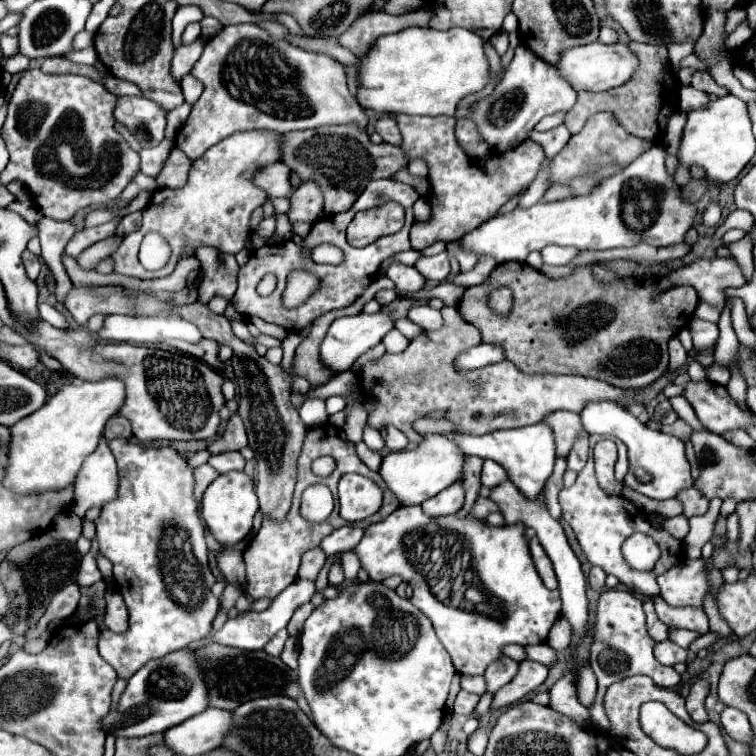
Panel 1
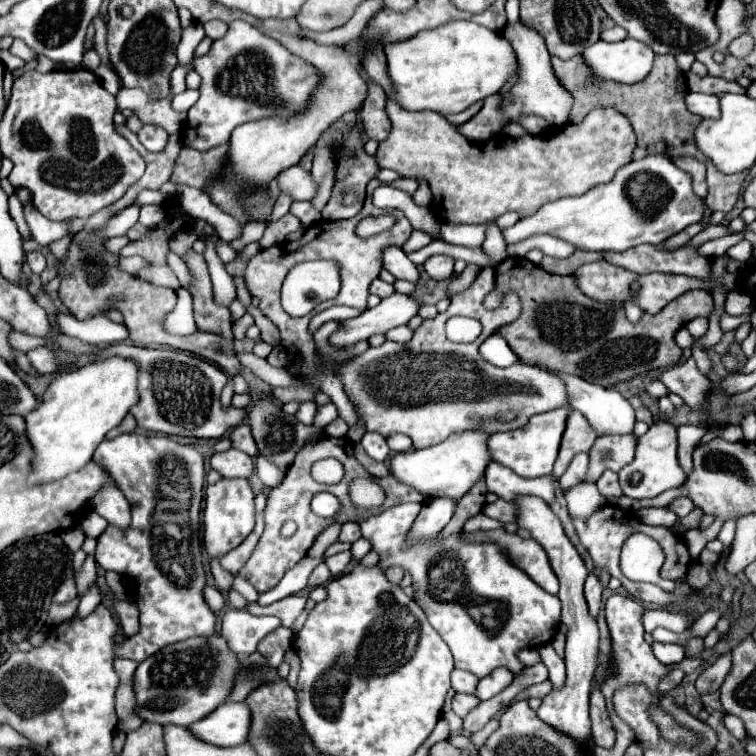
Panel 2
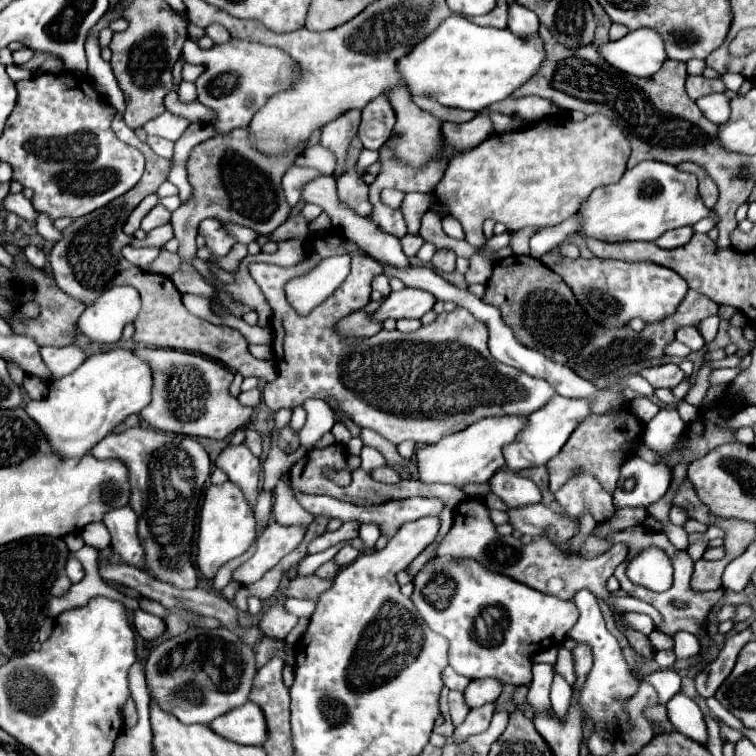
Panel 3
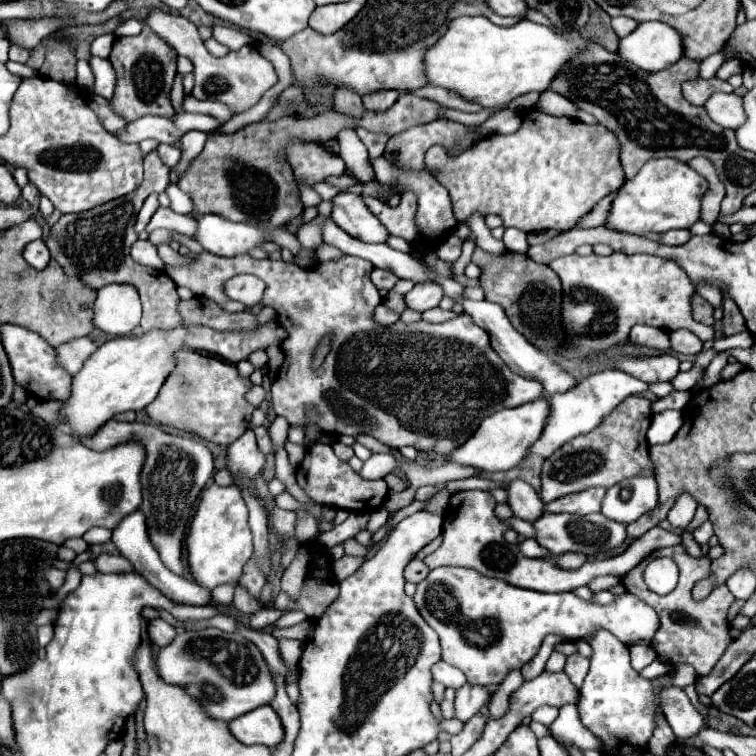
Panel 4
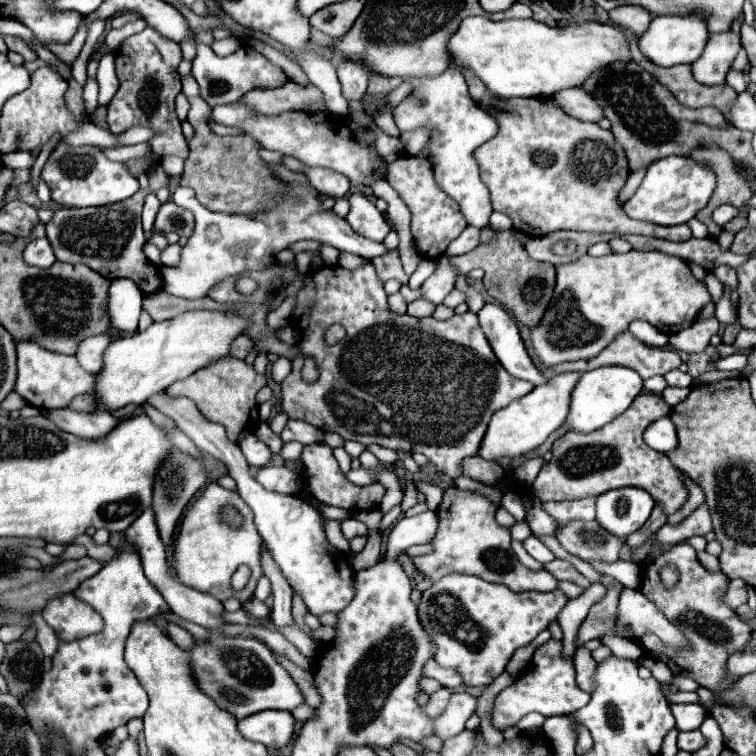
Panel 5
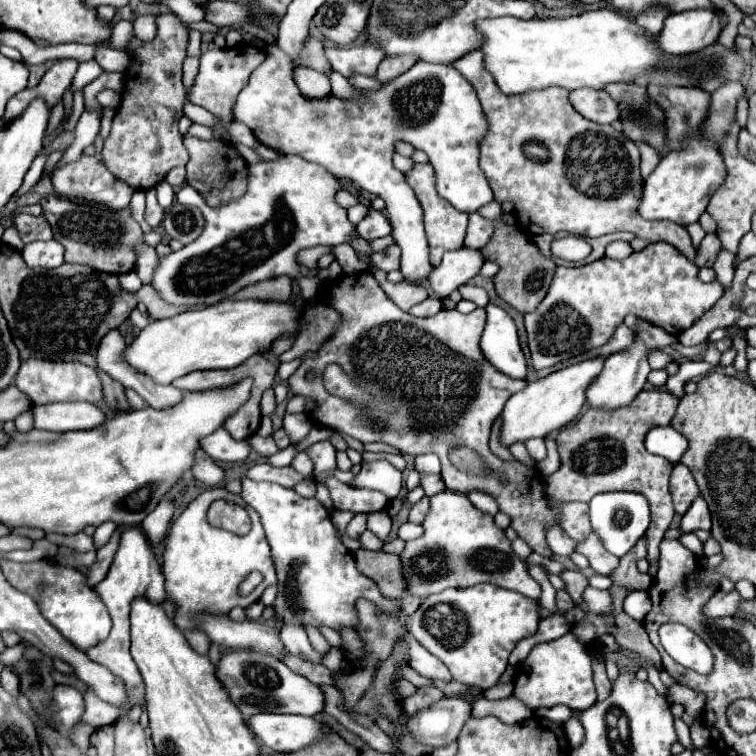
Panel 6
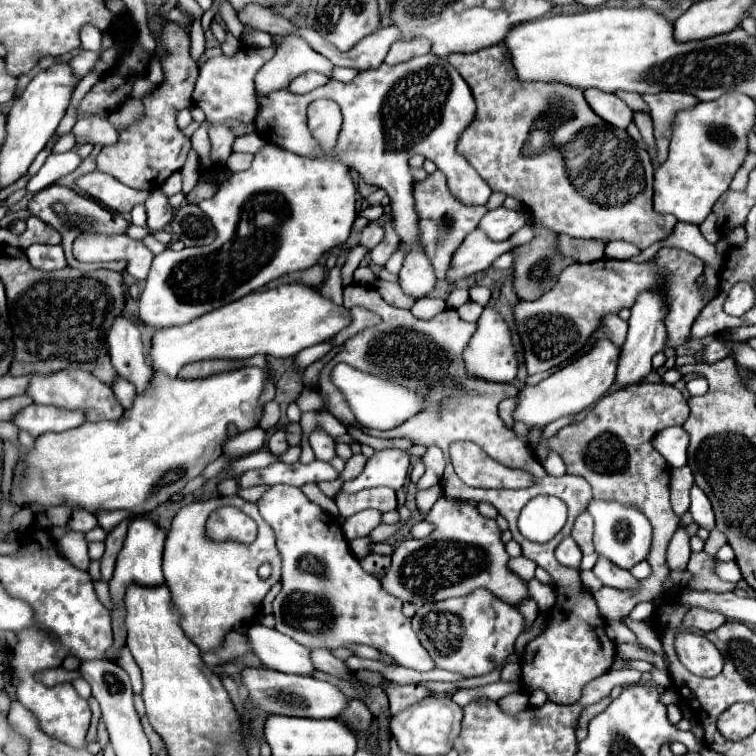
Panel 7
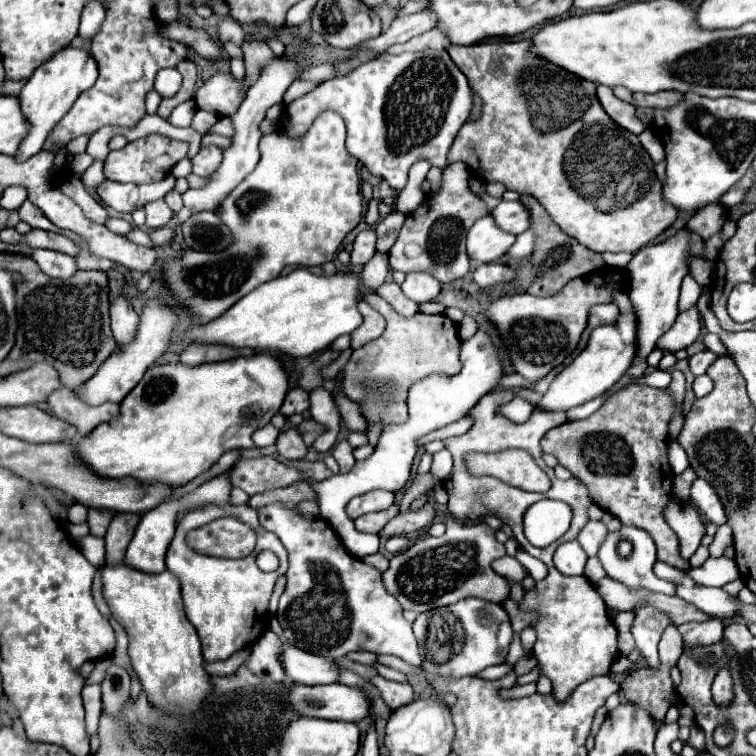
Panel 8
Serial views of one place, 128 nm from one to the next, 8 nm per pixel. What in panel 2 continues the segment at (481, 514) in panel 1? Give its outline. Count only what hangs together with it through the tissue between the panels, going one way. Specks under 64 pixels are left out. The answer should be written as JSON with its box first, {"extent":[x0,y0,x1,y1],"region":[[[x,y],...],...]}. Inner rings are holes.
{"extent":[482,498,516,522],"region":[[[500,498],[492,504],[484,504],[482,512],[494,520],[500,520],[500,522],[514,522],[516,520],[516,506],[512,502],[500,500]]]}

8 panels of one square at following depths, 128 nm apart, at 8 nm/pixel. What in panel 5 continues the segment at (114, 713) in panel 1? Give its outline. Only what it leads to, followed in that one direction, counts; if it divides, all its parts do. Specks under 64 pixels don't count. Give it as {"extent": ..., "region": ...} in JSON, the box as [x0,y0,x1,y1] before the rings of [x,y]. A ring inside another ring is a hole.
{"extent":[190,636,304,720],"region":[[[212,636],[210,640],[196,640],[196,644],[192,646],[190,654],[190,668],[192,668],[192,676],[198,684],[198,688],[210,696],[218,708],[224,708],[226,712],[232,712],[232,716],[236,716],[238,720],[256,714],[260,710],[292,710],[298,704],[304,702],[298,686],[292,682],[292,678],[288,676],[288,672],[276,662],[274,654],[268,650],[268,646],[256,638],[228,638],[228,636]]]}

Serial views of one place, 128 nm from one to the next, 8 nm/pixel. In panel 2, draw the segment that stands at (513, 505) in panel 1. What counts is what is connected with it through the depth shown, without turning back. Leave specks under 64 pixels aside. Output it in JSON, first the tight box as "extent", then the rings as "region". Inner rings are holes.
{"extent":[516,496,598,742],"region":[[[518,496],[516,498],[516,524],[518,528],[526,528],[532,532],[532,538],[548,552],[552,570],[556,572],[560,580],[560,592],[558,598],[562,600],[562,622],[568,626],[568,640],[566,640],[566,682],[562,688],[554,688],[538,708],[538,716],[558,728],[560,732],[566,732],[574,736],[580,742],[586,742],[592,734],[592,722],[588,716],[588,696],[590,686],[596,670],[596,654],[598,654],[598,626],[596,620],[588,612],[588,604],[584,600],[584,580],[588,576],[588,570],[572,546],[572,542],[566,538],[560,520],[552,512],[552,508],[536,498],[536,496]]]}

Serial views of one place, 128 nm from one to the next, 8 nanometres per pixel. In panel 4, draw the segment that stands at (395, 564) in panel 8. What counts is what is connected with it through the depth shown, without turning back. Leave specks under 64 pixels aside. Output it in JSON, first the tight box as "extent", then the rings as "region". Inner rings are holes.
{"extent":[424,490,714,592],"region":[[[462,490],[462,492],[454,494],[450,498],[446,512],[444,512],[442,546],[434,554],[426,556],[424,564],[428,568],[438,568],[438,566],[474,568],[484,576],[500,578],[512,586],[528,588],[528,590],[536,590],[536,592],[572,592],[580,586],[588,586],[598,576],[618,576],[620,578],[622,574],[632,570],[650,552],[664,548],[664,546],[680,544],[678,534],[662,530],[662,528],[652,528],[646,534],[642,534],[640,538],[632,540],[632,544],[616,556],[588,560],[576,570],[564,570],[556,564],[556,558],[552,558],[552,556],[550,558],[526,558],[516,544],[505,542],[504,534],[511,528],[495,516],[496,504],[496,500],[484,490]],[[704,522],[698,530],[694,530],[694,538],[696,538],[696,542],[698,542],[700,546],[706,544],[712,534],[714,534],[714,530],[712,530],[712,524],[710,524],[710,522]]]}

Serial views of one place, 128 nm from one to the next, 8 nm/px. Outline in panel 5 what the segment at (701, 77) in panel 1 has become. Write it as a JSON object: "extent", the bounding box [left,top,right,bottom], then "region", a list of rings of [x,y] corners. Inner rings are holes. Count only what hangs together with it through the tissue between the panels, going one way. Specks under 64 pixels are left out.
{"extent":[630,36,736,112],"region":[[[638,36],[632,38],[630,42],[630,52],[632,58],[642,62],[644,68],[654,74],[684,106],[688,108],[702,108],[702,106],[716,106],[722,112],[732,104],[736,98],[736,92],[728,84],[720,86],[704,86],[694,80],[690,66],[672,66],[672,68],[660,68],[650,64],[638,50]]]}

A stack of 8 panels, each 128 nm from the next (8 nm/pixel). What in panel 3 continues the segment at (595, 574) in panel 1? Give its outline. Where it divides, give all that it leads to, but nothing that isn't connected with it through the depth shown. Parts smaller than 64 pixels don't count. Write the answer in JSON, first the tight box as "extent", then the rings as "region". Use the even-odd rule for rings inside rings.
{"extent":[568,588,638,728],"region":[[[584,588],[584,590],[576,592],[574,604],[580,610],[580,618],[574,624],[574,628],[568,632],[568,636],[574,638],[574,640],[590,644],[590,648],[594,652],[594,666],[592,666],[592,670],[588,674],[588,680],[586,680],[586,684],[582,688],[582,694],[580,694],[580,704],[584,708],[584,716],[592,722],[606,720],[606,722],[616,722],[620,728],[628,728],[628,716],[622,712],[620,700],[630,698],[638,690],[638,680],[632,678],[630,668],[628,668],[628,664],[622,656],[620,644],[616,642],[616,638],[604,626],[604,618],[602,618],[602,612],[600,612],[598,598],[590,590]]]}

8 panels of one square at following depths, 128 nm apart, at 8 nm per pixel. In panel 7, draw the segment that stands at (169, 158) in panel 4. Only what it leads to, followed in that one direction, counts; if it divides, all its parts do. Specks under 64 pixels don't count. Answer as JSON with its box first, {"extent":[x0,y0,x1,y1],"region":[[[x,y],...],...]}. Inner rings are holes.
{"extent":[162,172,182,196],"region":[[[174,172],[174,174],[164,182],[162,190],[164,190],[166,196],[172,196],[172,194],[176,194],[176,192],[182,192],[182,172]]]}

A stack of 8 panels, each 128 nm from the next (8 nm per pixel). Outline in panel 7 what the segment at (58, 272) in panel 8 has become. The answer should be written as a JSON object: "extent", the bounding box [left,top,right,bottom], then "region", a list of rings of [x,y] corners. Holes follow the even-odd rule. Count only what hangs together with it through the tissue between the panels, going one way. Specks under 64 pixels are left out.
{"extent":[26,244,66,270],"region":[[[32,244],[32,248],[26,248],[26,256],[28,256],[30,264],[40,270],[60,270],[66,266],[62,246]]]}

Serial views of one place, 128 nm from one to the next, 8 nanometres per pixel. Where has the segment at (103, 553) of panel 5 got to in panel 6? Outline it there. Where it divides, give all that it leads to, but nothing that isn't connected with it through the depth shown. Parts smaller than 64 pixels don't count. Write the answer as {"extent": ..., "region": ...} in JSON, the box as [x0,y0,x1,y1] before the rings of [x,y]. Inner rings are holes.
{"extent":[46,532,96,552],"region":[[[84,532],[80,534],[72,534],[72,536],[64,536],[64,534],[46,534],[46,540],[58,544],[58,546],[66,546],[72,548],[76,552],[88,552],[88,550],[96,550],[94,542],[90,536],[86,536]]]}

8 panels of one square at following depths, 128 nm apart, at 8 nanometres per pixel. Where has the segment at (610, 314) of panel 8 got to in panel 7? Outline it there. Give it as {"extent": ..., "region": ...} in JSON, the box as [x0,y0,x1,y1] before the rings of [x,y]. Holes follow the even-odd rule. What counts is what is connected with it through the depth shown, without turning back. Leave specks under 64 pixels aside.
{"extent":[592,316,628,348],"region":[[[606,316],[604,324],[596,330],[596,334],[592,338],[612,340],[620,348],[626,340],[626,330],[628,330],[628,324],[620,316]]]}

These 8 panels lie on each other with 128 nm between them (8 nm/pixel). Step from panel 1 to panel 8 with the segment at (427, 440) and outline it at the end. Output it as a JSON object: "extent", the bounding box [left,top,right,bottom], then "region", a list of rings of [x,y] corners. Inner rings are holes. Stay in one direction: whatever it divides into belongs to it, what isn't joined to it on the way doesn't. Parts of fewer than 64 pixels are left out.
{"extent":[534,312,636,412],"region":[[[634,312],[620,314],[616,324],[598,326],[596,330],[592,330],[588,346],[552,380],[548,392],[534,406],[544,412],[566,412],[574,406],[594,400],[606,394],[620,380],[620,376],[630,368],[634,356],[636,356],[636,318]]]}

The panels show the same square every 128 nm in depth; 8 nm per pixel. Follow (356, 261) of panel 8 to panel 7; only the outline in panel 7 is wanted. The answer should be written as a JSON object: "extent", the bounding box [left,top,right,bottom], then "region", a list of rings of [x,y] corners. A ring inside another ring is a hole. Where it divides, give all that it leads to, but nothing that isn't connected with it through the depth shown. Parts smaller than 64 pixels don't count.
{"extent":[320,222,384,305],"region":[[[370,222],[370,224],[366,224],[366,228],[362,230],[360,244],[366,246],[368,250],[372,250],[382,238],[384,238],[384,228],[382,228],[378,222]],[[336,266],[330,269],[325,282],[320,287],[320,293],[337,305],[343,304],[341,269]]]}

